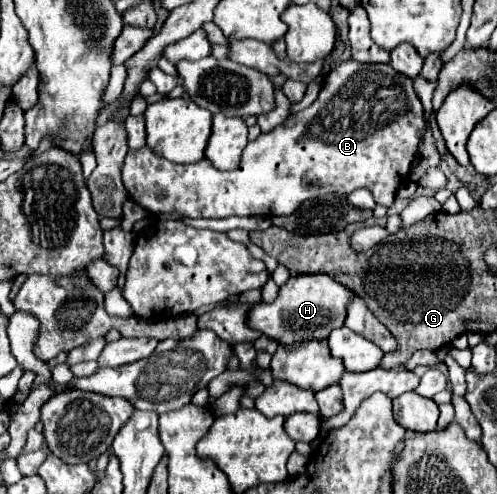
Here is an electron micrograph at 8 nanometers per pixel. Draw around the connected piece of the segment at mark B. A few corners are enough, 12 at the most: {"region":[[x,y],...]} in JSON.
{"region":[[355,60],[235,170],[129,150],[151,214],[391,206],[423,130],[413,80]]}

